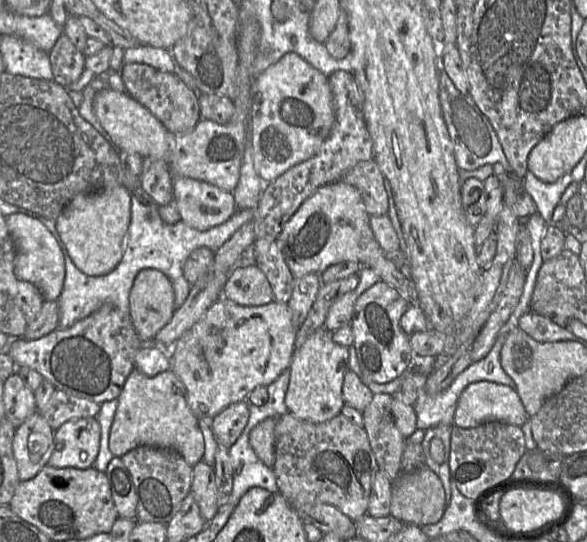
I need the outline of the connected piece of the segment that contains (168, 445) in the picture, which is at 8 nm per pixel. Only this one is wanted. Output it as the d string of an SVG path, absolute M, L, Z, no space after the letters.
M134 369L118 397L110 429L109 449L114 457L122 457L139 446L173 450L192 467L203 458L205 443L199 418L188 405L184 384L172 370L149 377Z

